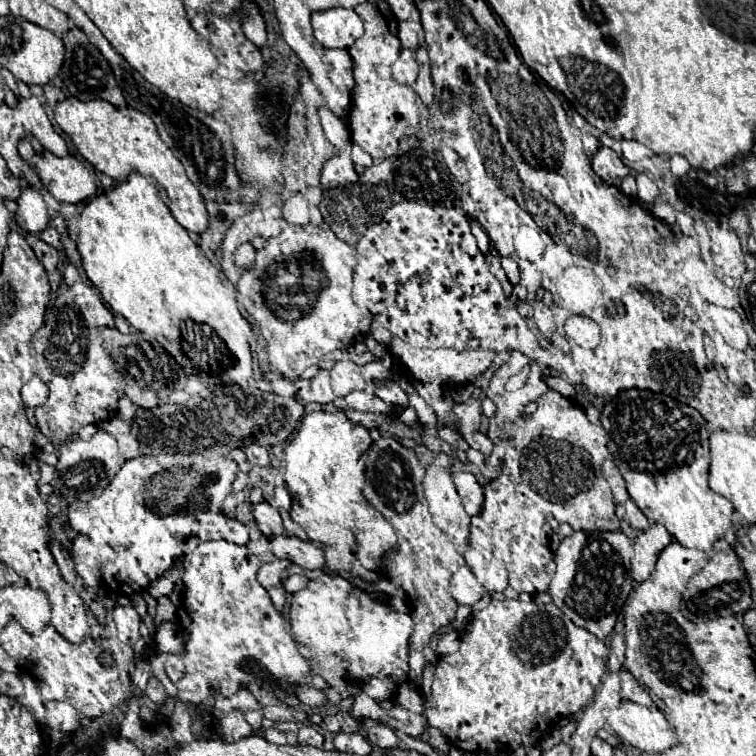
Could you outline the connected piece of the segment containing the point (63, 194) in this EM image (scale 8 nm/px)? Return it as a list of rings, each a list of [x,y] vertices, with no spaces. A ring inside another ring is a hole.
[[[37,153],[35,157],[29,159],[29,163],[33,165],[39,181],[43,187],[49,189],[49,193],[59,201],[59,203],[81,203],[81,201],[87,201],[95,195],[95,179],[91,175],[91,171],[73,155],[67,155],[67,157],[57,157],[57,155],[51,155],[51,153]]]

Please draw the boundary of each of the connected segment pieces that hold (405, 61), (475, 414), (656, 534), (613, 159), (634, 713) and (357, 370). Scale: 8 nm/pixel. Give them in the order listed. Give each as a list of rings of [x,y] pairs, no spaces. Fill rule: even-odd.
[[[403,49],[399,53],[399,59],[393,63],[391,73],[395,77],[395,81],[401,81],[401,85],[413,85],[415,77],[417,77],[417,63],[415,63],[415,55],[411,49]]]
[[[467,399],[463,403],[453,405],[453,413],[461,423],[461,433],[469,435],[479,429],[479,415],[481,415],[481,401]]]
[[[651,525],[643,531],[633,543],[633,559],[631,559],[631,573],[635,581],[645,581],[659,559],[659,553],[671,543],[671,535],[663,525]]]
[[[601,147],[597,155],[591,157],[591,167],[595,171],[595,175],[605,181],[605,183],[611,183],[615,187],[621,185],[623,177],[629,175],[629,169],[625,167],[625,163],[607,147]]]
[[[621,701],[607,723],[623,745],[645,753],[663,753],[677,743],[675,729],[655,705],[641,707],[631,701]]]
[[[335,361],[335,365],[329,369],[333,393],[345,397],[347,393],[355,389],[365,389],[367,383],[361,375],[361,367],[353,361]]]

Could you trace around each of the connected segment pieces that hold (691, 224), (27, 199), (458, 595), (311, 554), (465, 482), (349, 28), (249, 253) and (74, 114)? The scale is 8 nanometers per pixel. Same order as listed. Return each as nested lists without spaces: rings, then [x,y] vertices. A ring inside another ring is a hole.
[[[677,211],[677,227],[679,227],[679,231],[683,235],[695,235],[695,221],[693,221],[693,217],[689,217],[689,215],[681,213],[681,211]]]
[[[27,187],[21,191],[17,205],[19,205],[19,217],[23,219],[25,229],[29,233],[43,233],[49,227],[47,203],[33,187]]]
[[[463,565],[451,579],[451,597],[457,601],[457,605],[473,605],[483,597],[485,589],[477,583],[477,579],[471,575],[469,567]]]
[[[281,533],[271,539],[273,555],[279,559],[287,559],[295,565],[301,565],[305,569],[321,569],[325,565],[323,551],[315,547],[313,543],[301,541],[299,537],[291,533]]]
[[[469,471],[453,473],[453,483],[461,497],[461,505],[467,515],[477,515],[483,503],[483,487],[477,483],[475,475]]]
[[[325,9],[311,13],[315,39],[327,49],[347,49],[363,33],[363,21],[353,9]]]
[[[243,243],[235,253],[235,265],[243,269],[251,269],[253,261],[255,261],[255,249],[249,243]]]
[[[65,99],[55,109],[55,123],[97,173],[111,177],[115,183],[125,181],[129,173],[141,173],[143,177],[153,179],[157,187],[165,191],[169,209],[183,229],[191,233],[203,233],[207,229],[209,215],[203,205],[199,187],[187,179],[185,165],[159,139],[159,133],[147,113],[131,107],[113,107],[101,99]]]

